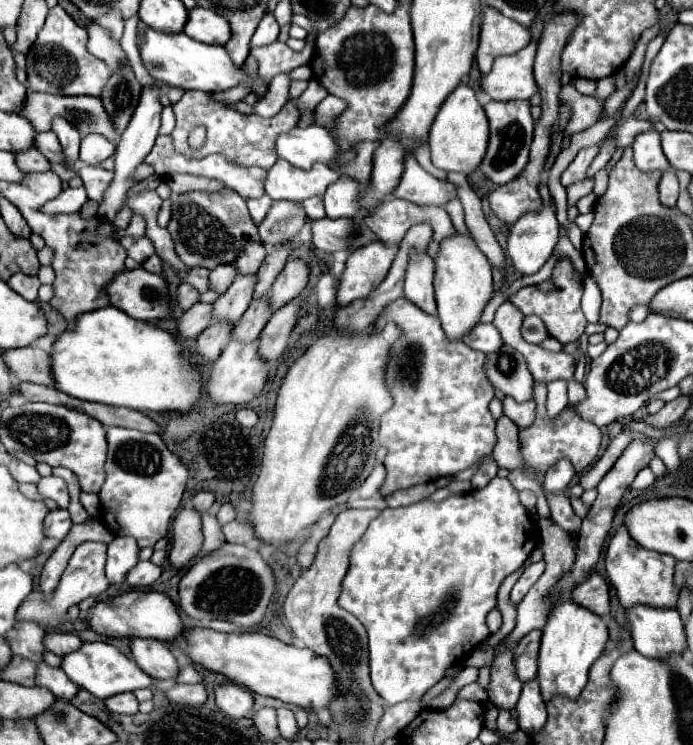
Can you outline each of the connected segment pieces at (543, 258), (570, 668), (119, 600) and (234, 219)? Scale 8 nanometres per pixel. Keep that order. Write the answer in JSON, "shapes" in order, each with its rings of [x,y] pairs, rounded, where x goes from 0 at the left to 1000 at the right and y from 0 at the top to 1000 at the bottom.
{"shapes":[[[[781,271],[775,285],[755,287],[743,301],[734,306],[732,317],[732,338],[740,349],[740,357],[749,368],[772,368],[795,344],[801,328],[807,322],[807,298],[801,293],[801,271]]],[[[824,803],[804,808],[792,824],[789,838],[784,840],[778,872],[775,913],[781,918],[784,937],[795,940],[801,932],[833,937],[847,915],[847,902],[853,891],[867,881],[876,859],[876,838],[867,827],[861,827],[859,821],[847,821],[847,816],[824,808]]],[[[192,792],[192,795],[177,795],[169,803],[146,805],[128,821],[126,835],[143,851],[152,851],[160,856],[163,854],[175,854],[175,856],[201,854],[201,856],[224,856],[224,859],[232,859],[241,864],[247,864],[264,848],[264,838],[255,824],[255,816],[250,816],[250,808],[232,795]]],[[[328,250],[313,258],[281,255],[270,260],[247,260],[247,271],[250,277],[241,309],[253,325],[255,344],[273,360],[293,357],[304,362],[316,354],[339,352],[348,333],[371,317],[371,303],[362,295],[354,266]]]]}

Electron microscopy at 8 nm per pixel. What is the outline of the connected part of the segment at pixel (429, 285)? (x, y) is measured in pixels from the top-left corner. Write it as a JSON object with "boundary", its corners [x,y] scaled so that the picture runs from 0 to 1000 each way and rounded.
{"boundary":[[[593,338],[590,357],[584,368],[584,400],[605,413],[613,413],[616,421],[631,421],[628,389],[625,389],[628,352],[616,338]]]}

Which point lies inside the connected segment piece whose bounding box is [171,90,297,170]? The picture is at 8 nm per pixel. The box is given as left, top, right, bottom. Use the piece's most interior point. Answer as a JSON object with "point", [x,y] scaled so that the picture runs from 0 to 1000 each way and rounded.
{"point":[356,189]}

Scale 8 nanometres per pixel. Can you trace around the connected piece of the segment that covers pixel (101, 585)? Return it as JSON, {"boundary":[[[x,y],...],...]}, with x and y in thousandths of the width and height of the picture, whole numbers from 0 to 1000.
{"boundary":[[[123,728],[123,730],[117,730],[105,741],[105,746],[100,752],[100,760],[91,768],[82,789],[71,800],[68,797],[56,797],[56,803],[33,808],[27,813],[27,819],[25,819],[27,832],[42,832],[42,835],[53,835],[59,840],[79,843],[79,840],[91,838],[94,824],[97,824],[97,819],[102,813],[120,808],[128,800],[146,800],[157,789],[157,781],[154,781],[152,768],[149,768],[149,762],[152,762],[152,738],[154,738],[152,730],[140,730],[140,728]]]}

